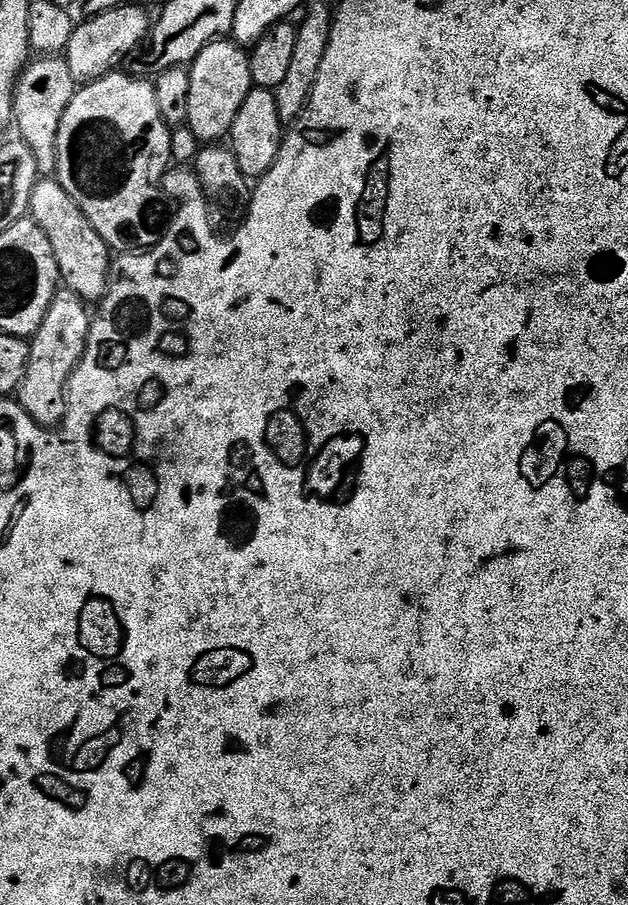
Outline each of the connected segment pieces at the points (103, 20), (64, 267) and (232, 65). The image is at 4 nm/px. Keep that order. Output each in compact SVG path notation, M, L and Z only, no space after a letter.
M130 2L124 8L115 8L92 16L85 24L77 23L66 53L70 74L74 74L74 78L81 85L91 84L94 80L108 76L111 72L117 71L125 63L126 58L147 41L149 31L150 16L148 20L147 14L136 5L136 2Z
M41 178L36 181L30 198L30 216L44 231L46 238L50 238L50 246L54 246L54 258L58 262L63 287L78 294L85 302L103 300L112 274L113 257L102 234L90 226L90 218L86 218L78 202L62 190L59 180Z
M228 38L207 44L190 65L190 114L187 128L202 142L220 142L231 133L234 118L246 102L246 94L253 90L252 75L248 65L249 53Z

